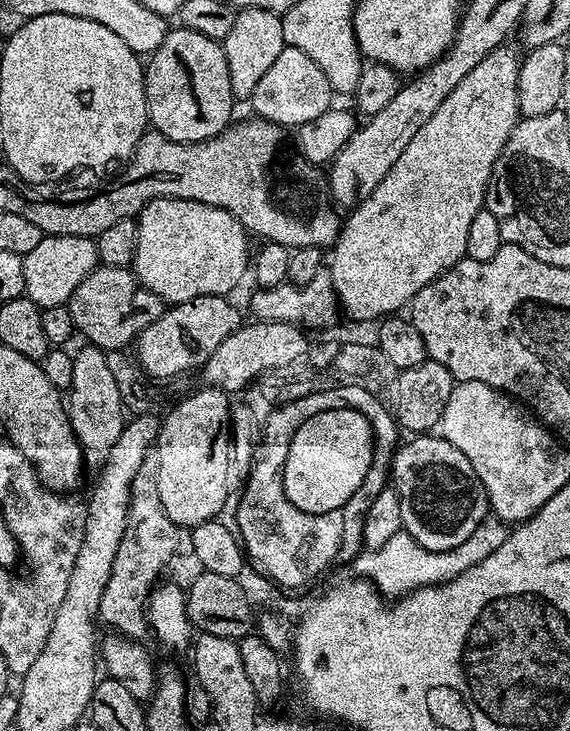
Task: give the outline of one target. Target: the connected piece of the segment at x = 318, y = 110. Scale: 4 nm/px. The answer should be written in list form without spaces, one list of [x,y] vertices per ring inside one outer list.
[[[285,47],[278,59],[266,70],[266,75],[258,82],[250,105],[257,117],[268,120],[271,124],[281,126],[299,126],[306,122],[314,122],[323,112],[328,111],[334,104],[334,93],[326,74],[318,67],[314,58],[302,54],[302,50]]]

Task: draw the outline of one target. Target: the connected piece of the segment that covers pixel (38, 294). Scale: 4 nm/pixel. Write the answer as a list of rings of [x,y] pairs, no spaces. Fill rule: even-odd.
[[[45,236],[30,253],[23,255],[26,266],[26,295],[42,310],[67,304],[78,282],[98,267],[96,241],[91,236]]]

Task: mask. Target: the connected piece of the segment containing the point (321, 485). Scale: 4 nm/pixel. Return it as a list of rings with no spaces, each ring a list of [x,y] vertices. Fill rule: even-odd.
[[[357,408],[317,412],[291,433],[282,469],[286,496],[306,514],[341,511],[371,471],[372,453],[372,427]]]

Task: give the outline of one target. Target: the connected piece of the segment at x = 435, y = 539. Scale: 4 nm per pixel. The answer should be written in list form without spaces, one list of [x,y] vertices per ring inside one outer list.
[[[416,434],[409,440],[412,440],[409,444],[404,442],[397,447],[390,471],[391,483],[400,493],[402,502],[403,531],[409,532],[426,550],[454,550],[454,546],[462,546],[462,542],[478,530],[478,522],[490,515],[488,492],[482,486],[470,458],[466,458],[458,446],[450,446],[450,442],[436,434]]]

